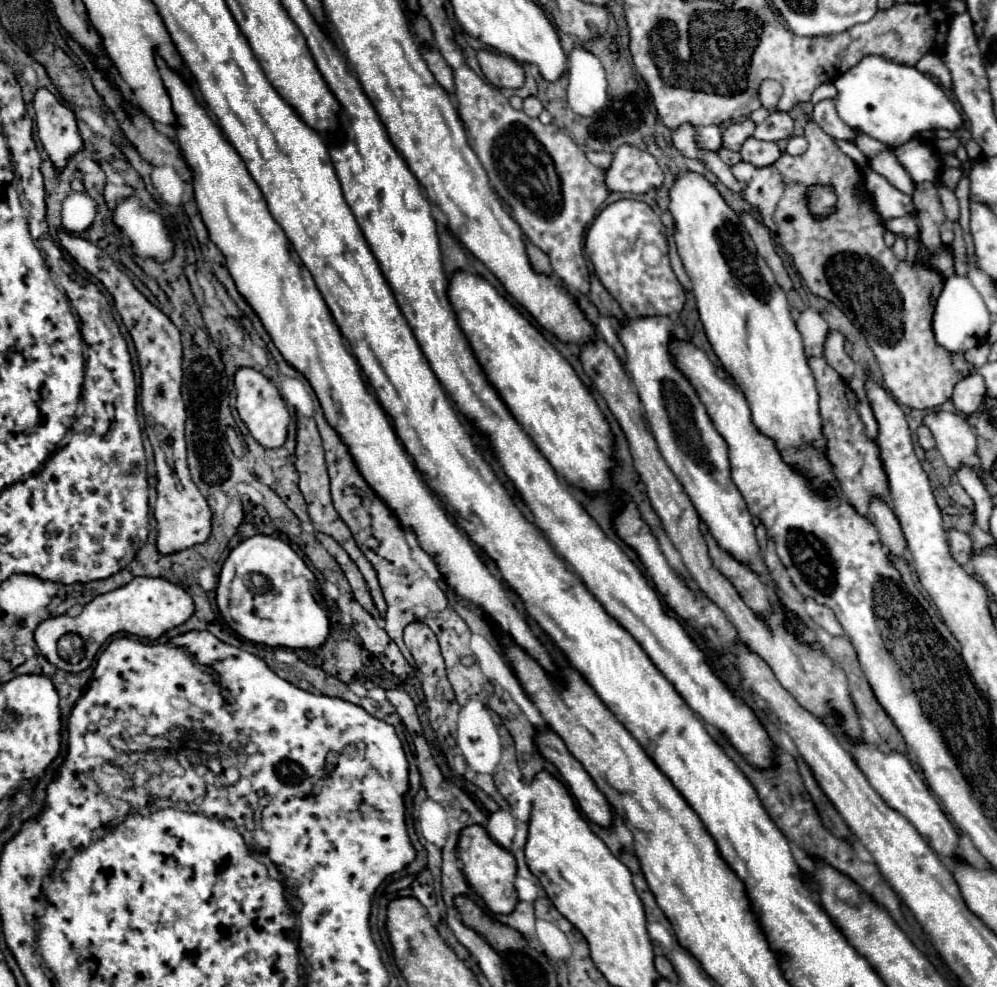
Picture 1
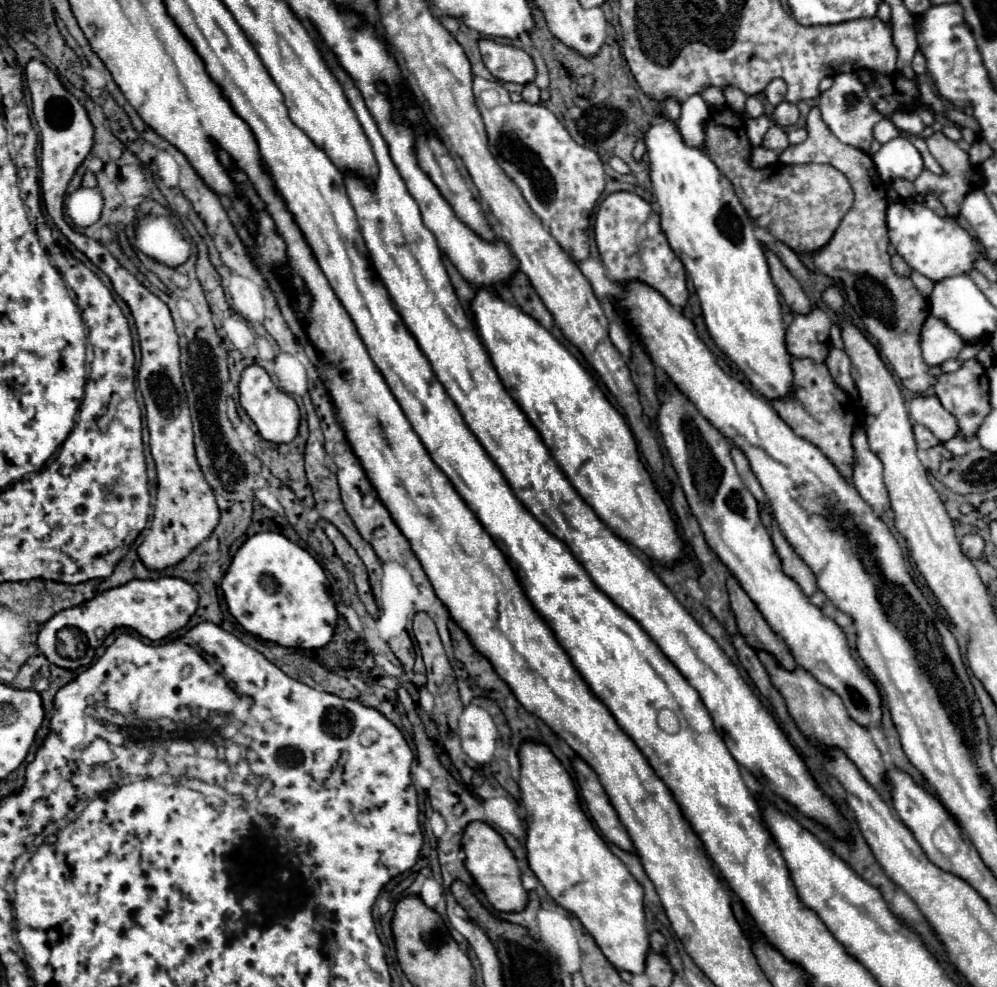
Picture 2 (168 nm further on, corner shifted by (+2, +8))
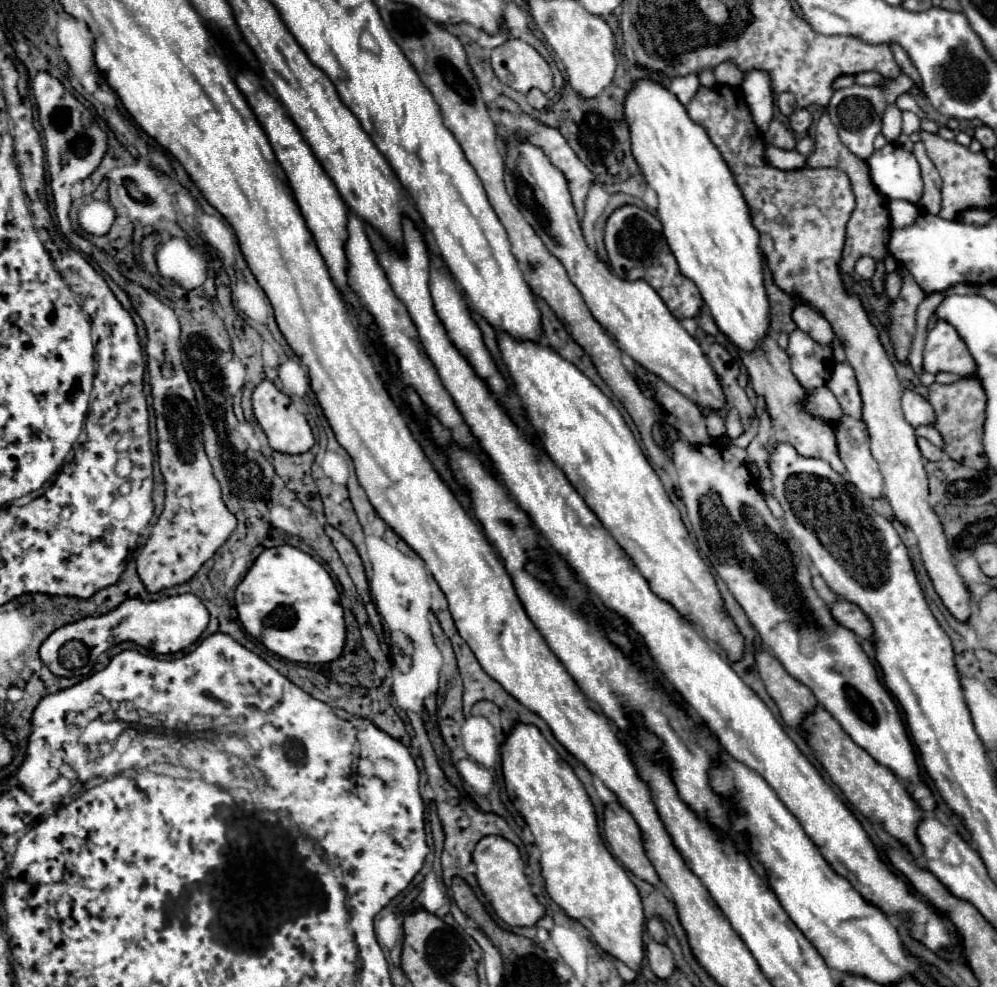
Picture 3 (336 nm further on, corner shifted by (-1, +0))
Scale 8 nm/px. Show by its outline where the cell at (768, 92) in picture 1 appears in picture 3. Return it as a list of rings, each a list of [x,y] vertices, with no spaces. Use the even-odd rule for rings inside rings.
[[[783,92],[777,96],[777,106],[781,110],[781,114],[789,116],[795,110],[795,96],[791,92]]]

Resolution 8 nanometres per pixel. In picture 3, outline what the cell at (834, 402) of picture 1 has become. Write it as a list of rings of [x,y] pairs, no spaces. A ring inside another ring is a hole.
[[[767,336],[765,344],[761,348],[757,348],[751,354],[741,354],[741,358],[743,358],[743,364],[745,364],[747,372],[749,372],[749,382],[751,382],[753,390],[755,390],[755,394],[765,398],[775,442],[789,442],[789,444],[795,446],[795,450],[801,456],[821,458],[821,460],[829,462],[835,472],[845,474],[847,468],[839,458],[833,422],[823,420],[819,416],[813,416],[811,412],[805,410],[805,400],[809,396],[809,390],[805,390],[797,382],[797,378],[793,376],[791,366],[789,366],[789,356],[785,354],[783,348],[779,348],[777,340],[773,336]]]

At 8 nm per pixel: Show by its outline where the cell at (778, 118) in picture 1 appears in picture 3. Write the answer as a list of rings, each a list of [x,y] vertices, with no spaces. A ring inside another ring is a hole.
[[[795,110],[791,116],[789,116],[789,126],[793,132],[797,134],[805,134],[807,128],[811,126],[811,114],[807,110]]]

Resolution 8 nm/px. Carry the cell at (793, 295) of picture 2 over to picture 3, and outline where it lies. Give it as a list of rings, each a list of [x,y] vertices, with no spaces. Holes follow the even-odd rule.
[[[805,302],[795,304],[791,316],[793,316],[793,322],[803,332],[807,332],[813,340],[819,340],[819,344],[829,344],[835,338],[831,324],[809,304],[805,304]]]

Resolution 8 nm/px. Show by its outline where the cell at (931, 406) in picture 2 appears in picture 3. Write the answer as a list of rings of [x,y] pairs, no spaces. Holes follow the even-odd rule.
[[[913,390],[903,392],[903,412],[905,412],[905,420],[913,428],[935,424],[935,410],[923,396],[919,396]]]

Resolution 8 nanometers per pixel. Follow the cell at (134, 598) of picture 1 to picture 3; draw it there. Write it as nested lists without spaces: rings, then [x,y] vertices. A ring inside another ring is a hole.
[[[179,594],[179,596],[169,596],[165,600],[151,600],[151,602],[145,602],[141,598],[127,598],[115,610],[111,610],[103,616],[87,616],[83,620],[77,620],[77,622],[71,622],[71,624],[57,628],[41,644],[39,652],[41,652],[41,660],[47,664],[47,668],[55,676],[65,676],[65,678],[89,676],[97,658],[113,644],[129,640],[129,642],[135,642],[135,644],[139,644],[139,646],[143,646],[155,654],[173,654],[173,652],[179,652],[179,650],[191,646],[201,636],[201,632],[207,628],[207,622],[209,622],[209,612],[207,612],[205,604],[195,594]]]

